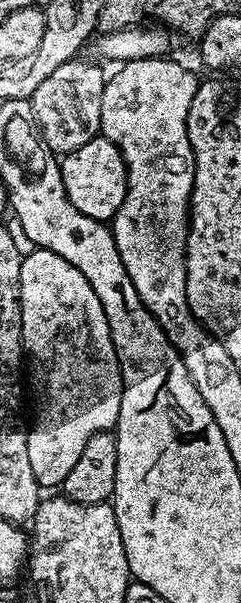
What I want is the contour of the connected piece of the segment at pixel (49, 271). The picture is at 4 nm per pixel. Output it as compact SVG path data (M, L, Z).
M31 248L22 258L18 302L22 312L22 348L25 356L34 360L34 373L42 384L42 402L38 405L38 418L29 426L28 463L32 463L32 475L39 486L61 486L62 480L76 467L80 451L92 439L92 435L113 430L120 415L122 398L122 371L112 343L108 319L92 283L60 255L47 249Z

